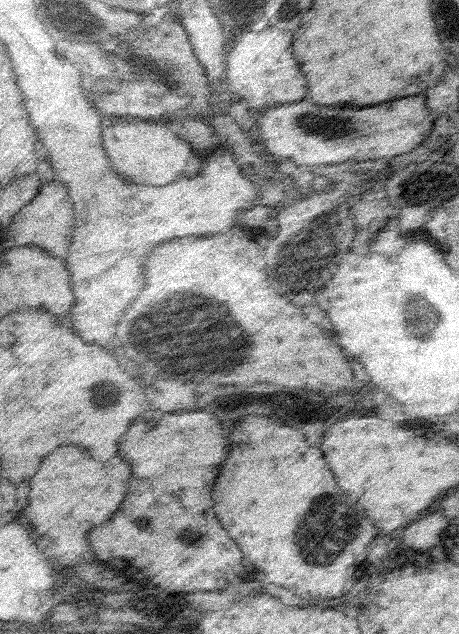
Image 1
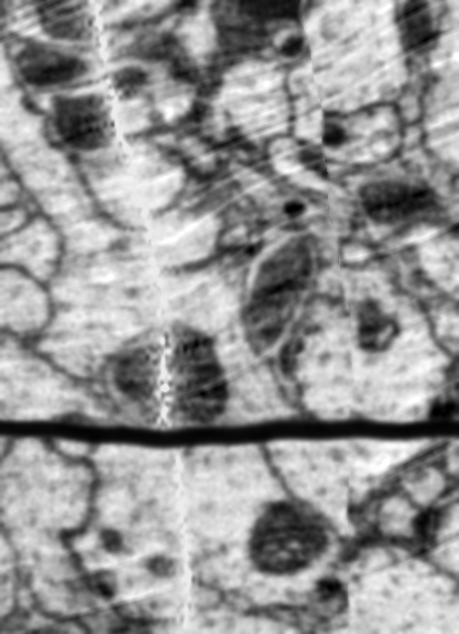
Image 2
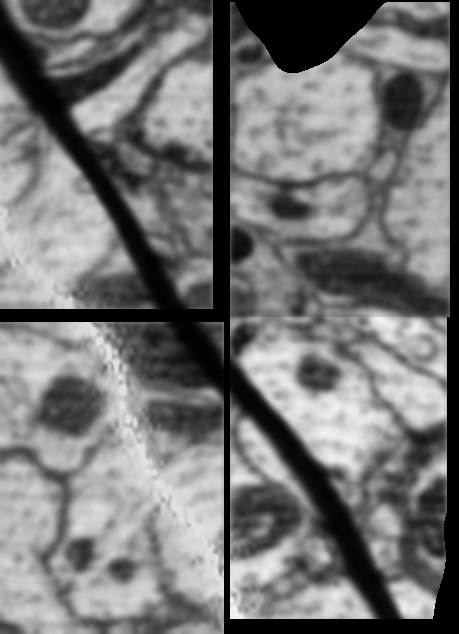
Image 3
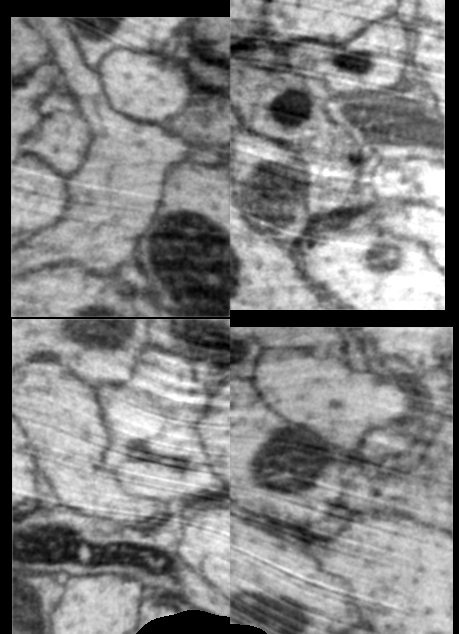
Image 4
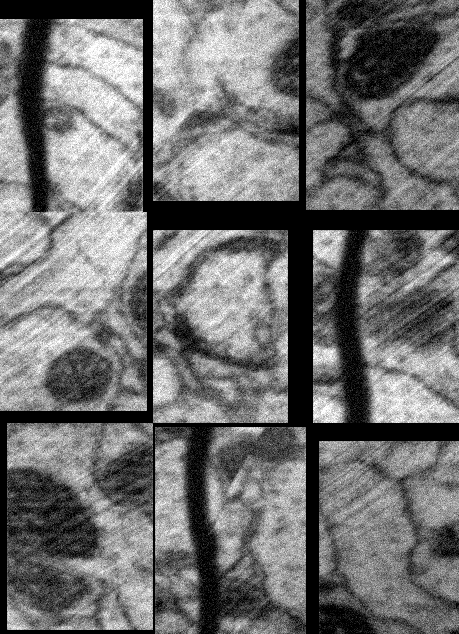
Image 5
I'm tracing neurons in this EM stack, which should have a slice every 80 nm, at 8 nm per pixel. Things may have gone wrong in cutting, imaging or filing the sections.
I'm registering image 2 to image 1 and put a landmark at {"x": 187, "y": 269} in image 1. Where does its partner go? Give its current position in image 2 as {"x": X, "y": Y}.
{"x": 175, "y": 303}

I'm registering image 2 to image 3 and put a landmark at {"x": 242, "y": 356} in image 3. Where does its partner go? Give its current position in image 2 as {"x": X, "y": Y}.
{"x": 302, "y": 369}

